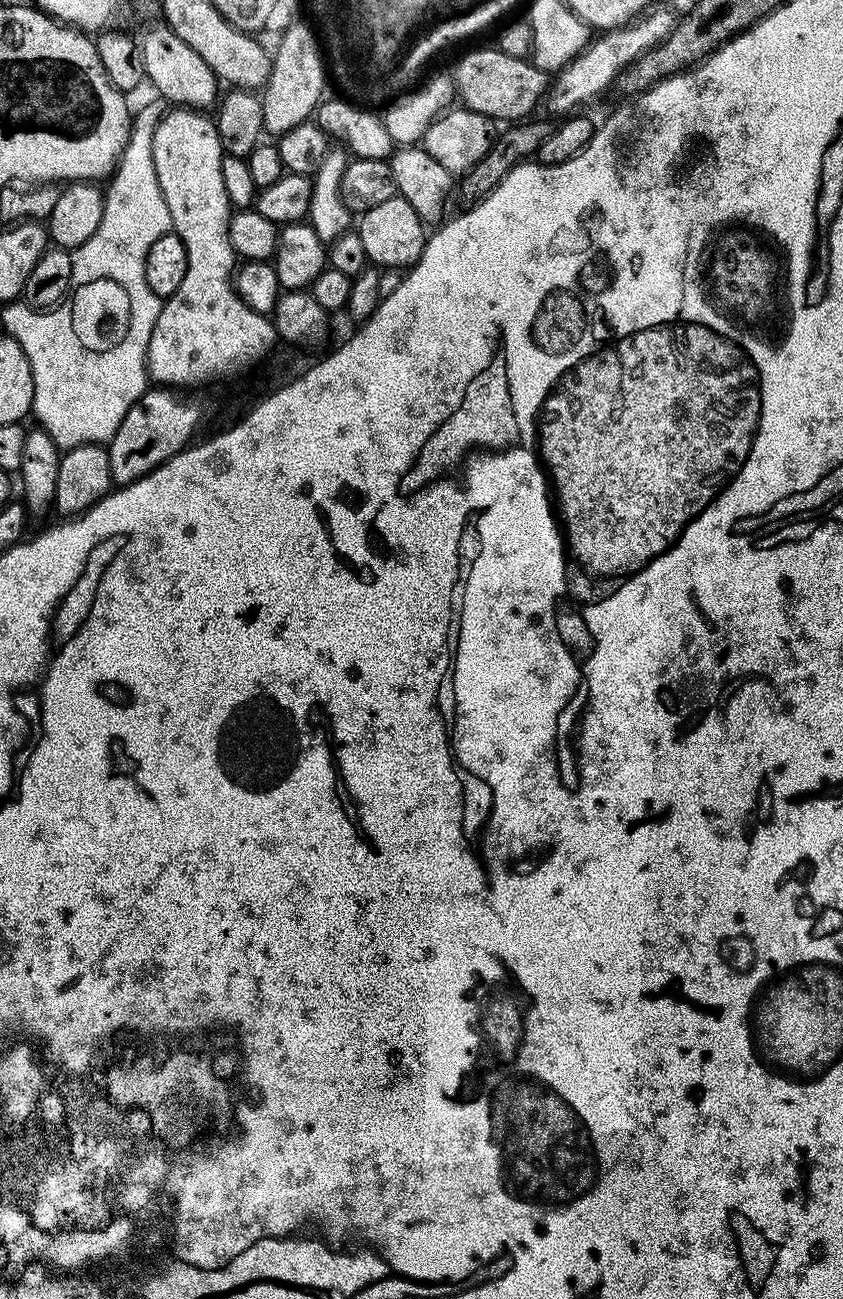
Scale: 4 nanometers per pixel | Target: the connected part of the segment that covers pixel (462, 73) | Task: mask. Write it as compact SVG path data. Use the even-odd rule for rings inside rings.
M499 47L480 48L477 52L468 52L456 64L456 80L454 76L454 92L457 97L462 99L463 107L474 110L478 114L487 116L493 122L508 120L504 122L520 122L525 118L531 117L536 107L541 107L545 99L550 83L549 73L538 70L531 59L523 56L511 56L501 52Z

